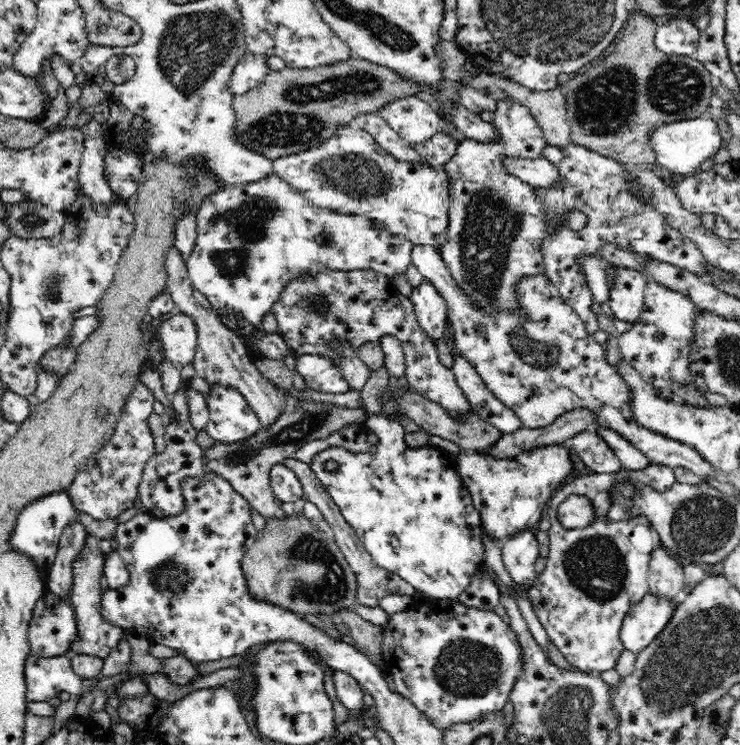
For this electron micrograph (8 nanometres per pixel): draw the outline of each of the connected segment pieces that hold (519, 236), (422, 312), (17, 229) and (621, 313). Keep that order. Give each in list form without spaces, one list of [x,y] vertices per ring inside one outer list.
[[[512,98],[497,102],[492,125],[500,133],[500,140],[478,142],[465,137],[458,143],[450,162],[444,164],[451,200],[447,242],[439,248],[453,282],[484,315],[520,312],[516,284],[525,277],[544,274],[540,246],[542,240],[554,232],[554,225],[547,220],[543,210],[543,202],[535,199],[534,187],[507,174],[503,168],[506,157],[542,157],[547,141],[540,125],[526,105]]]
[[[423,280],[422,284],[412,292],[410,300],[413,303],[417,322],[424,332],[425,338],[432,343],[443,338],[447,303],[436,291],[433,284]]]
[[[30,197],[8,204],[7,215],[2,220],[10,230],[10,235],[25,240],[50,239],[60,235],[65,224],[63,211],[55,211],[50,206],[36,202]]]
[[[616,268],[614,284],[610,286],[608,306],[614,318],[629,323],[636,322],[644,308],[644,294],[648,279],[643,272]]]

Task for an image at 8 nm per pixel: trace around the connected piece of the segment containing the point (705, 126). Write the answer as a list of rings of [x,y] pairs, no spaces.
[[[707,115],[700,118],[680,120],[680,122],[664,124],[664,127],[656,128],[650,138],[652,149],[656,153],[656,162],[672,174],[694,174],[702,162],[713,158],[722,146],[722,136],[718,129],[718,123]]]

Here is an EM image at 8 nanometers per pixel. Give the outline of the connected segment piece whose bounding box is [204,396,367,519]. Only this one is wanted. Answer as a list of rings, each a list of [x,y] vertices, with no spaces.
[[[290,396],[287,397],[286,408],[284,408],[284,412],[278,418],[278,422],[274,422],[268,428],[261,428],[252,438],[248,438],[244,442],[226,444],[216,441],[214,445],[204,450],[204,455],[206,455],[204,466],[210,467],[218,475],[224,476],[224,479],[230,482],[236,489],[236,492],[239,492],[261,516],[267,519],[286,518],[287,515],[284,512],[283,502],[278,499],[270,486],[269,472],[272,466],[282,463],[286,457],[292,456],[299,448],[310,442],[310,440],[324,439],[326,436],[332,435],[332,432],[340,431],[340,428],[352,426],[357,423],[366,423],[366,420],[367,411],[364,406],[347,408],[331,404],[330,402],[316,403],[312,399],[300,399],[299,397]]]

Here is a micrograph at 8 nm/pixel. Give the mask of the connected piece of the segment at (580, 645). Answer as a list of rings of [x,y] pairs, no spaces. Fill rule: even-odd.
[[[650,464],[644,469],[630,470],[622,467],[615,473],[593,473],[592,475],[583,475],[576,477],[567,485],[562,485],[553,497],[547,502],[547,508],[544,515],[549,518],[551,527],[547,530],[549,534],[549,553],[544,570],[535,578],[532,586],[527,590],[532,608],[543,627],[548,633],[549,640],[562,652],[566,660],[581,671],[604,671],[612,670],[616,666],[621,652],[625,649],[620,640],[620,628],[628,610],[634,607],[634,604],[640,602],[645,594],[649,593],[649,582],[647,581],[647,572],[649,571],[649,560],[652,552],[660,548],[660,537],[656,527],[650,523],[648,514],[638,511],[635,517],[628,517],[620,521],[612,521],[608,514],[611,508],[612,492],[615,487],[632,483],[632,486],[645,484],[654,490],[666,490],[675,482],[676,477],[673,474],[673,468],[663,466],[662,464]],[[572,493],[586,495],[597,510],[594,524],[580,529],[567,529],[558,521],[557,507],[564,502]]]

